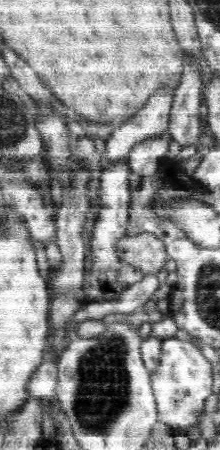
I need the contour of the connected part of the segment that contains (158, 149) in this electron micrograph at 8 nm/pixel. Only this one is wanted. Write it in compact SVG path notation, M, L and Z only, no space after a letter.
M166 129L162 135L148 137L142 143L135 145L127 157L131 173L141 177L156 174L158 165L166 157L172 140Z

